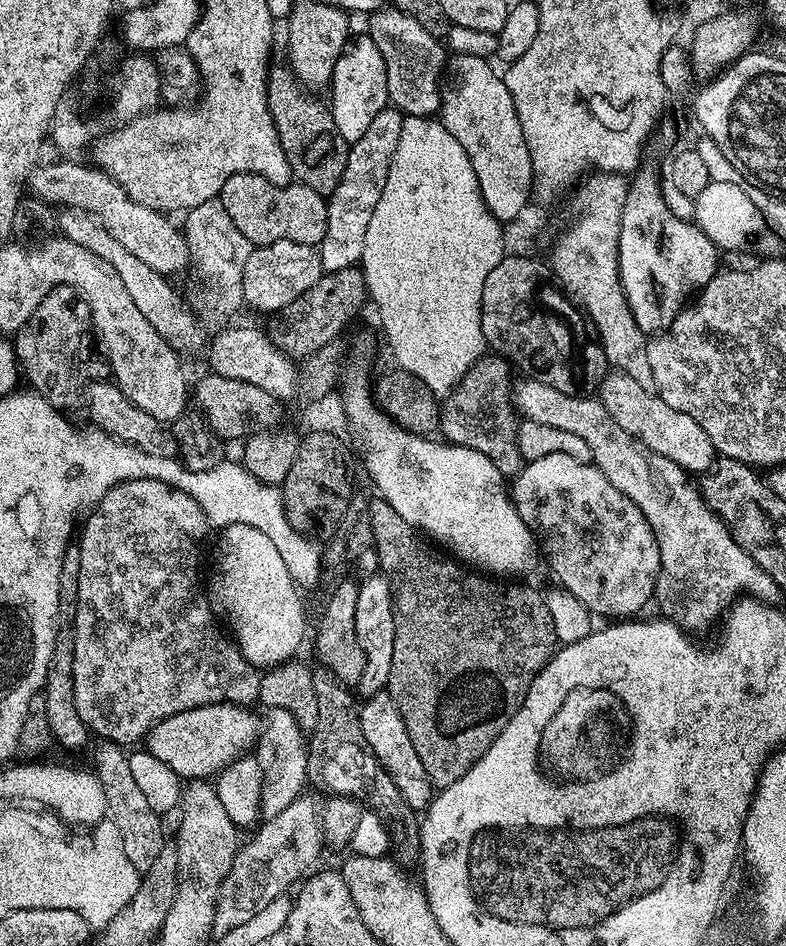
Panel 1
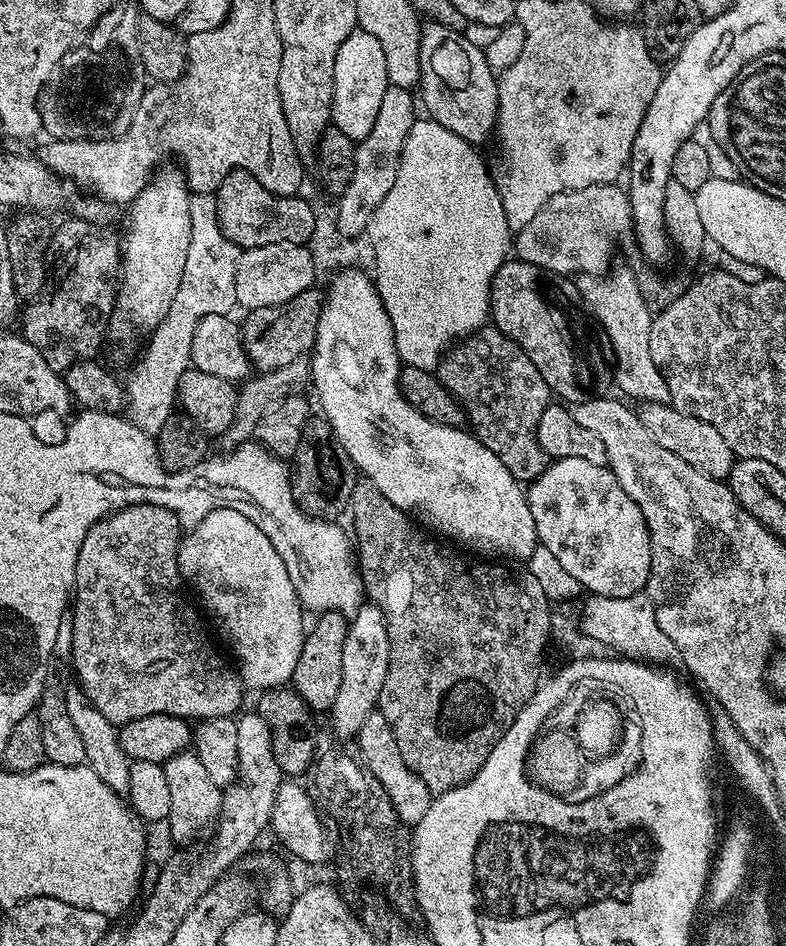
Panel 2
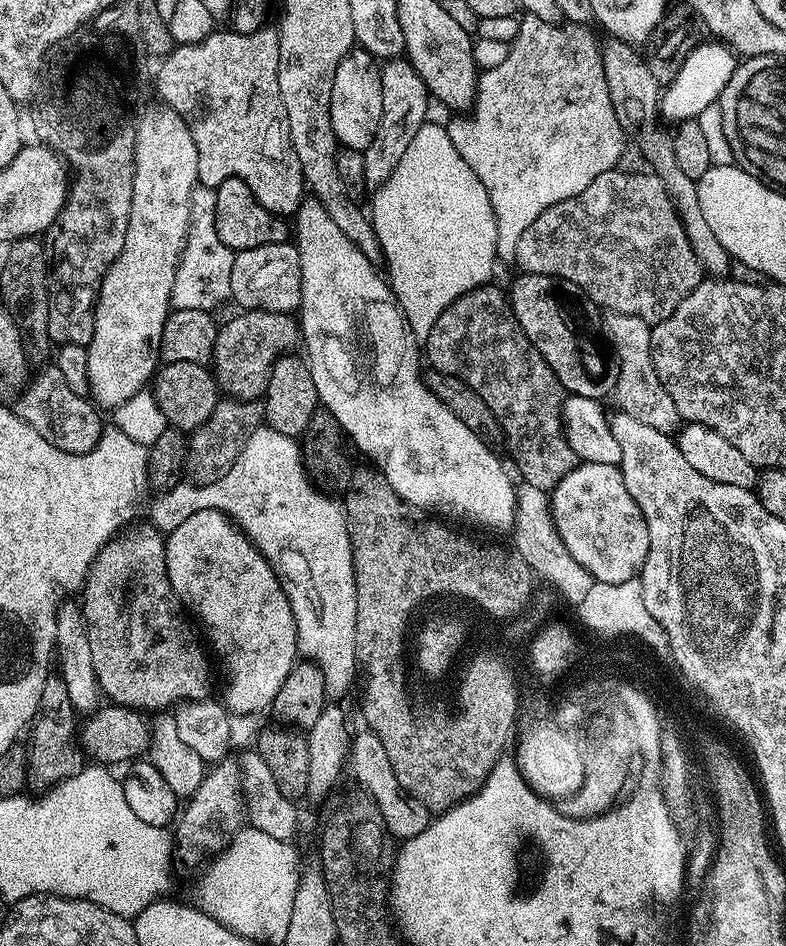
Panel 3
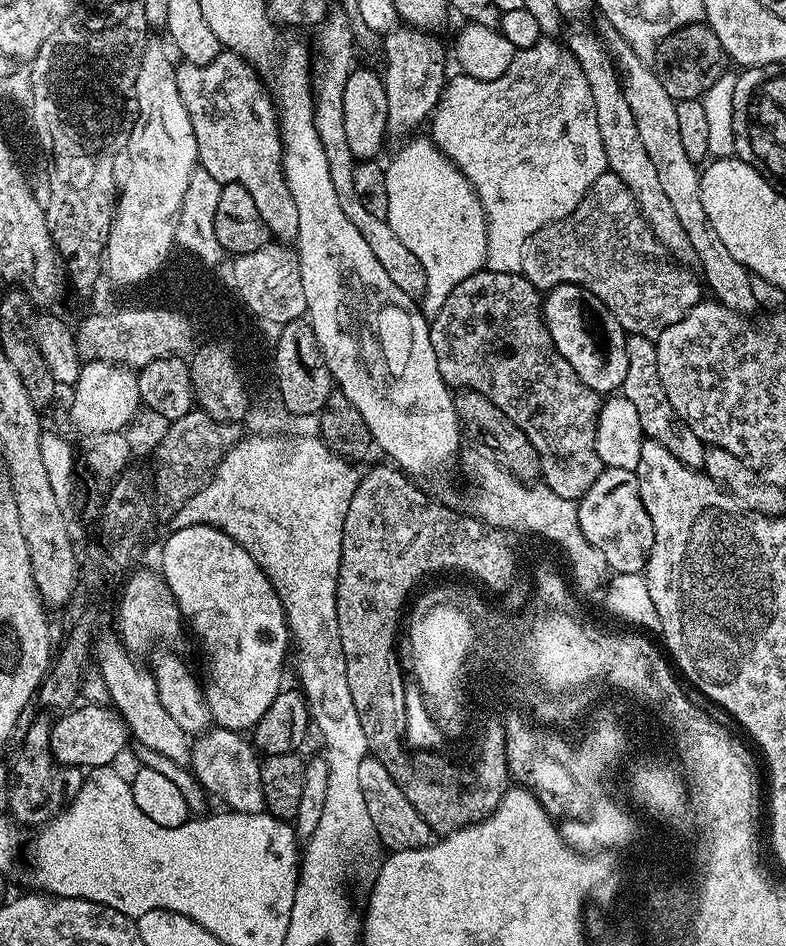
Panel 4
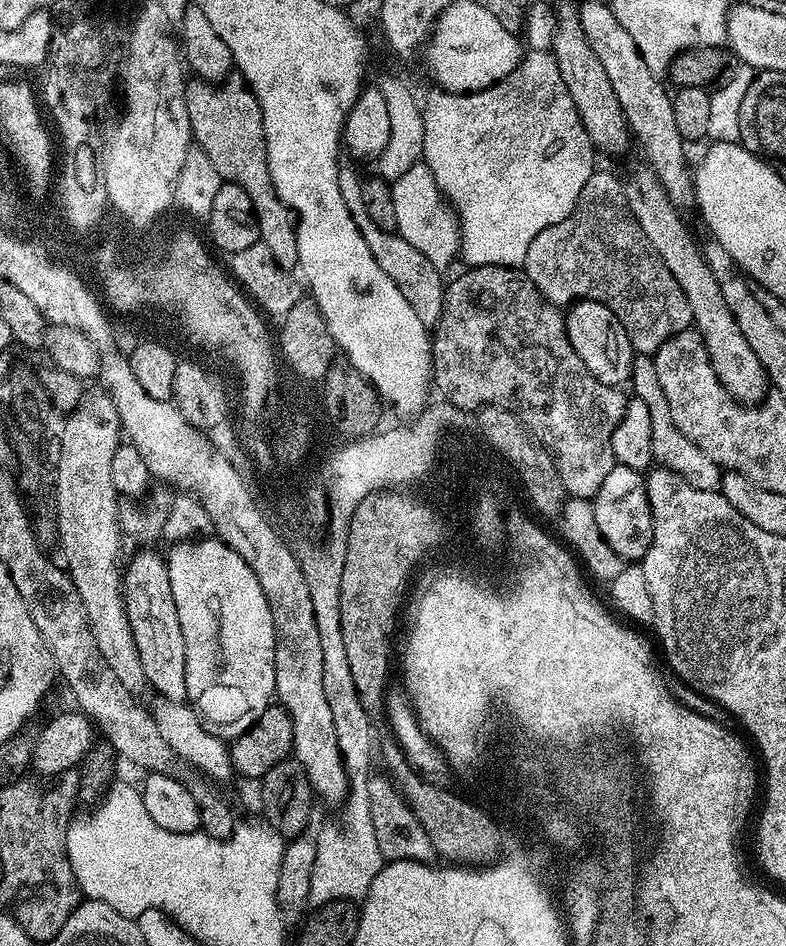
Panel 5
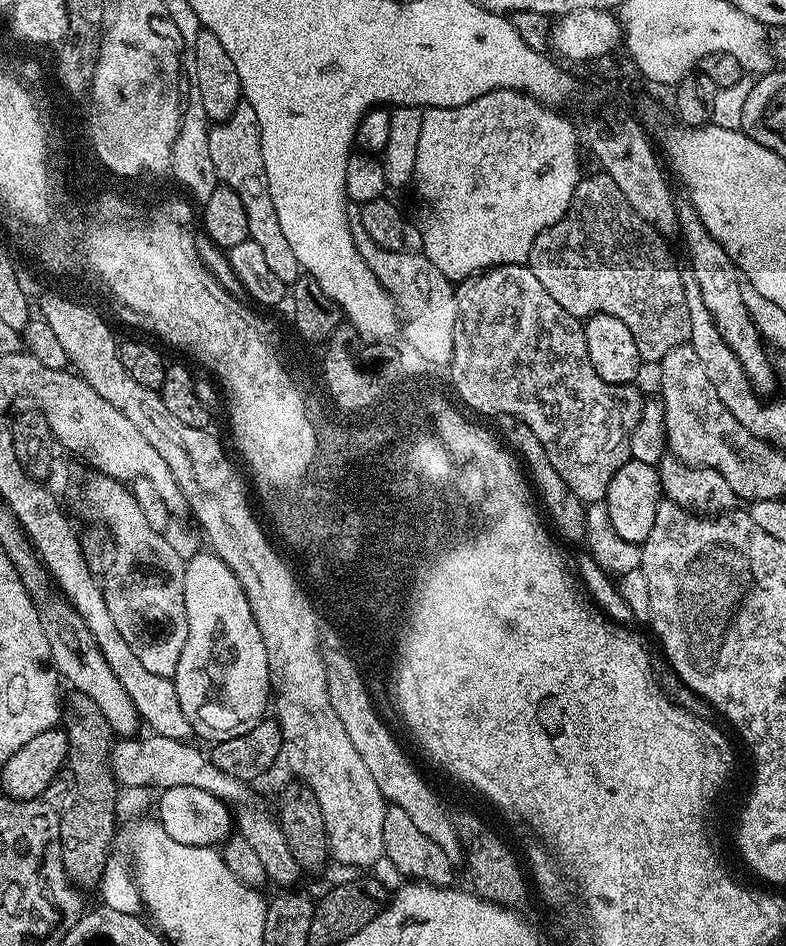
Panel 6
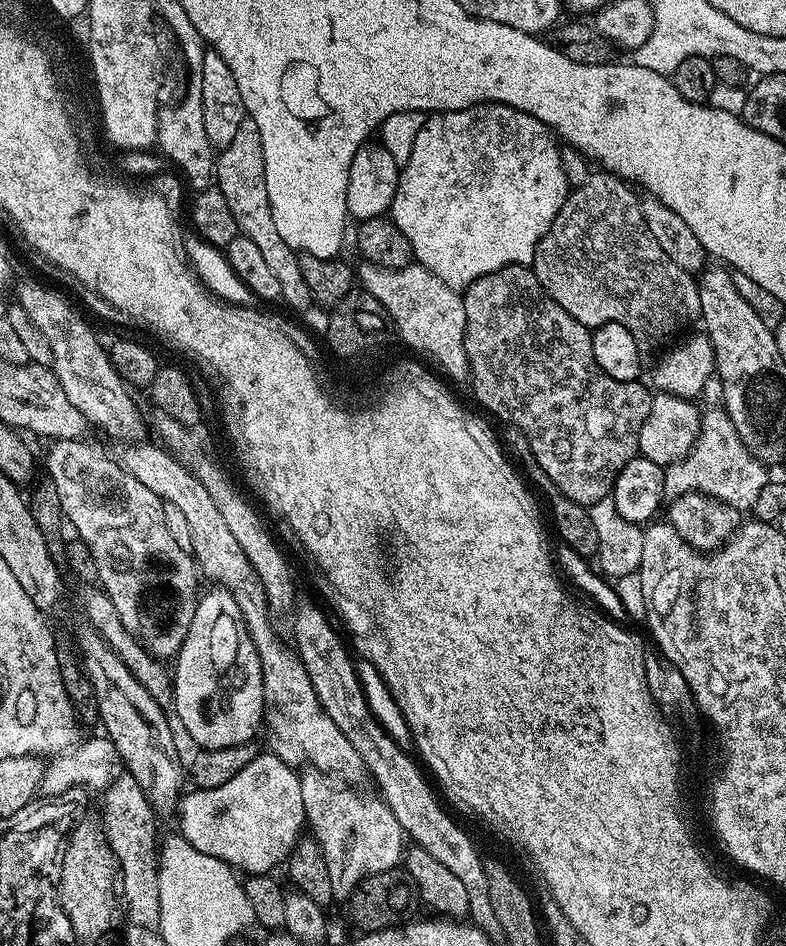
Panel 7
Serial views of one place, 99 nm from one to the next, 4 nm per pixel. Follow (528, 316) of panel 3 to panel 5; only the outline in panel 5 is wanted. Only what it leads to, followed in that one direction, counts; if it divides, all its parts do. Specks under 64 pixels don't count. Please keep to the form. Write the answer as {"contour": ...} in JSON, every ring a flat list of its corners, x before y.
{"contour":[[577,300,567,309,564,325,570,338,570,346,574,346,574,354,586,362,586,370,598,378,598,382,620,386,632,375,634,351,622,322,615,317,614,310,602,306,602,302,593,300]]}

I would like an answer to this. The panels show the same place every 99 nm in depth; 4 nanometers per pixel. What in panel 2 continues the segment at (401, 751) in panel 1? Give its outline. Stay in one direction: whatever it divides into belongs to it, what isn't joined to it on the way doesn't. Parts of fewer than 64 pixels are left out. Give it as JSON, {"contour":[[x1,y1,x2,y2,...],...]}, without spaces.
{"contour":[[378,710,372,712,370,718,362,722,362,726,356,731,354,743,360,747,358,756,364,767,370,774,374,774,374,778,378,778,378,782,382,782,386,794,390,794,390,802,394,804,394,810,398,810,401,822,409,826,422,822,426,810,430,810,434,794,428,789,426,782,422,782,422,778,418,778,418,774,414,774,410,766,406,766,398,750,398,742,394,742,394,730,382,713]]}

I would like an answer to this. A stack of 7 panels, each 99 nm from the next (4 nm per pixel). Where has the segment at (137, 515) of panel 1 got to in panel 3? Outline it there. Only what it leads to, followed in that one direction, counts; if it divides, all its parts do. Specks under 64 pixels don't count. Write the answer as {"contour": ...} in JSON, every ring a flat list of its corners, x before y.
{"contour":[[151,523,149,524,150,525,140,524,137,528,132,528,133,526,125,527,100,547,100,553,93,558,92,565,88,568,88,574,84,577,84,583,82,585,82,593,84,592,82,611,84,621,86,622,88,637,90,638,90,654,94,657,94,674,96,675,96,680,100,683,101,693,103,693,111,703,118,704,121,708,134,708,137,710,145,710,144,708,160,708,156,710,168,710,177,704,184,703,185,700,209,699,209,697,213,695,212,672,208,669,209,653,206,651,202,640,202,645,200,645,200,640,196,637,195,630,188,625,189,617,186,615,186,609,184,605,177,600,176,592,170,586,170,578,166,570,165,533,161,531,159,527,153,526]]}

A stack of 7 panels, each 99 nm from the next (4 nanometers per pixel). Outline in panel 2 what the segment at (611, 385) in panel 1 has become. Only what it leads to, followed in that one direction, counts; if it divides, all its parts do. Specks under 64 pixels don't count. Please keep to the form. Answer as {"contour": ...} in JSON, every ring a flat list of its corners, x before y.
{"contour":[[645,403,641,408,644,409,639,409,639,418,646,430,650,430,650,438,654,438,654,442,658,442,662,450,678,454,682,462,690,462,690,466,716,480,727,481,731,477,737,457,730,450,730,446,726,446,726,438,722,438,722,434,718,434,718,430,714,430,710,422,702,422,702,418,680,412,671,403]]}

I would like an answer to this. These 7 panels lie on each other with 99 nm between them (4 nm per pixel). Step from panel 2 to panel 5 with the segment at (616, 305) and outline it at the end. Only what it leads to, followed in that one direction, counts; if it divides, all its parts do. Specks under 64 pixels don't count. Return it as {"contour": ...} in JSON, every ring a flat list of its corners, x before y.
{"contour":[[635,355,632,362,630,385,634,388,635,399,646,403,650,415,651,450,653,459,664,468,678,474,690,486,707,492,719,491,723,469,706,452,698,449,694,442,686,438,671,417,670,405,659,381,655,359,651,355]]}

